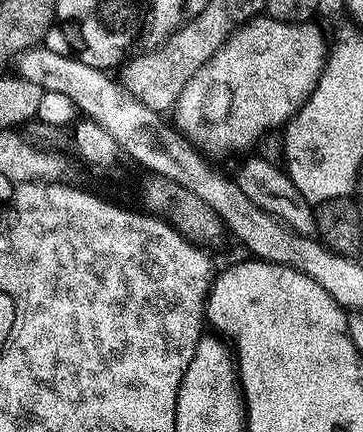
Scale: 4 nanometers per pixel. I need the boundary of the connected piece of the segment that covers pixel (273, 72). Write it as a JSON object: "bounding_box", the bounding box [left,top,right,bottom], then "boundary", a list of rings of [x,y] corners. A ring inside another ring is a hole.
{"bounding_box":[175,17,323,147],"boundary":[[[258,17],[252,19],[250,23],[246,23],[243,27],[238,27],[236,31],[230,35],[229,39],[215,53],[215,57],[211,57],[211,61],[207,61],[207,65],[203,65],[203,69],[199,69],[199,73],[195,73],[195,77],[187,83],[187,89],[183,89],[183,93],[179,97],[175,108],[176,124],[180,130],[185,133],[194,131],[197,135],[205,135],[209,131],[209,127],[217,127],[217,135],[229,147],[245,147],[252,139],[260,137],[264,131],[269,131],[272,127],[280,128],[289,122],[290,117],[301,108],[302,103],[313,91],[314,84],[317,83],[318,76],[321,75],[323,66],[323,47],[321,51],[321,33],[313,27],[312,22],[307,23],[281,23],[277,19],[268,17]]]}

